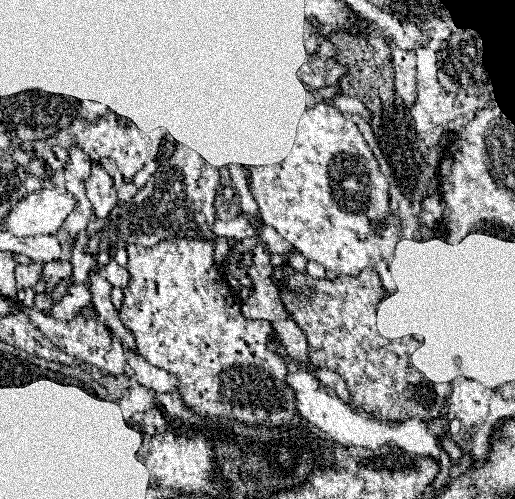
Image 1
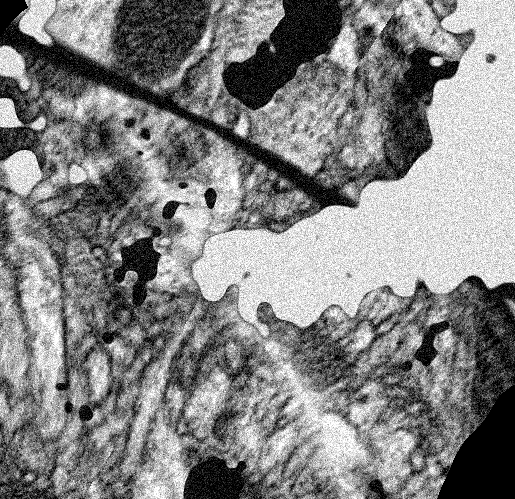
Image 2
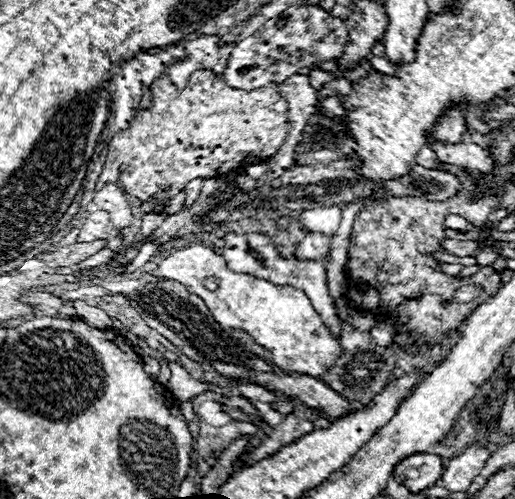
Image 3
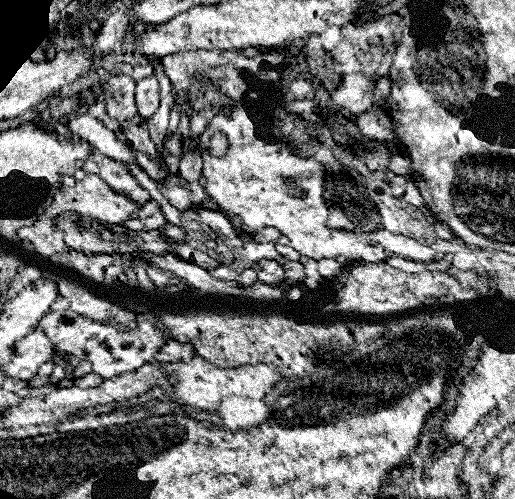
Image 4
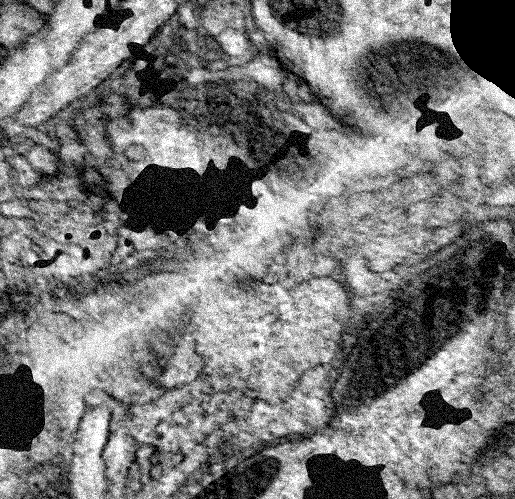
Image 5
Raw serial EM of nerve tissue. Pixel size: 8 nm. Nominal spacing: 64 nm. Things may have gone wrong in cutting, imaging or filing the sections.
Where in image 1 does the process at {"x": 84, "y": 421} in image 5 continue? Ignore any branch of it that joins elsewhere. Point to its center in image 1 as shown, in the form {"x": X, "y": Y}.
{"x": 42, "y": 214}

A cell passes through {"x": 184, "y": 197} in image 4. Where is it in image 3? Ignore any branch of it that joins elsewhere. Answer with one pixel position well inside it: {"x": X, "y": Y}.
{"x": 313, "y": 244}

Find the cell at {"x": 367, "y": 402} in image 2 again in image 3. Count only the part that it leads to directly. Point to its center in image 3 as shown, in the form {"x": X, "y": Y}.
{"x": 298, "y": 35}

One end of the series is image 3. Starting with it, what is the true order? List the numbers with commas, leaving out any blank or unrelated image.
3, 5, 4, 2, 1

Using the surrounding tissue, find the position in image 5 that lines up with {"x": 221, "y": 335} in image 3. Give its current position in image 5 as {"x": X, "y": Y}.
{"x": 231, "y": 135}

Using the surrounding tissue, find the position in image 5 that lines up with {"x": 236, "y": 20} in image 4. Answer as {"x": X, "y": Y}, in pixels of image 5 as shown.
{"x": 91, "y": 56}

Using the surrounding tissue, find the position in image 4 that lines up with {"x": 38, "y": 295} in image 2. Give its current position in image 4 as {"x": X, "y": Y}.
{"x": 199, "y": 24}

